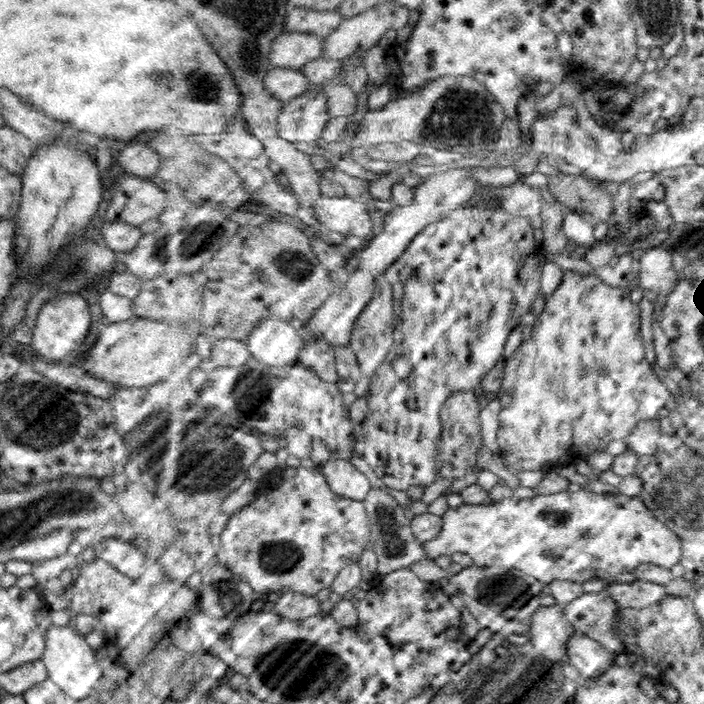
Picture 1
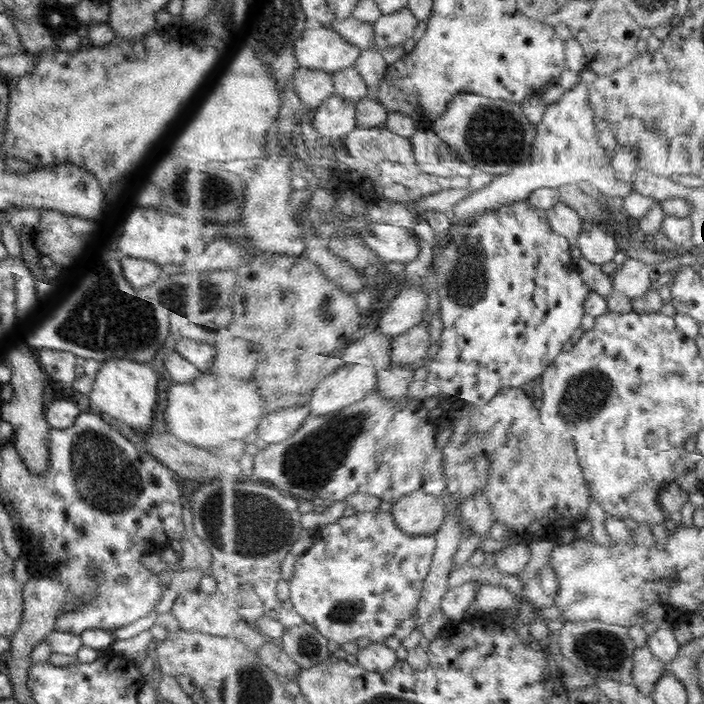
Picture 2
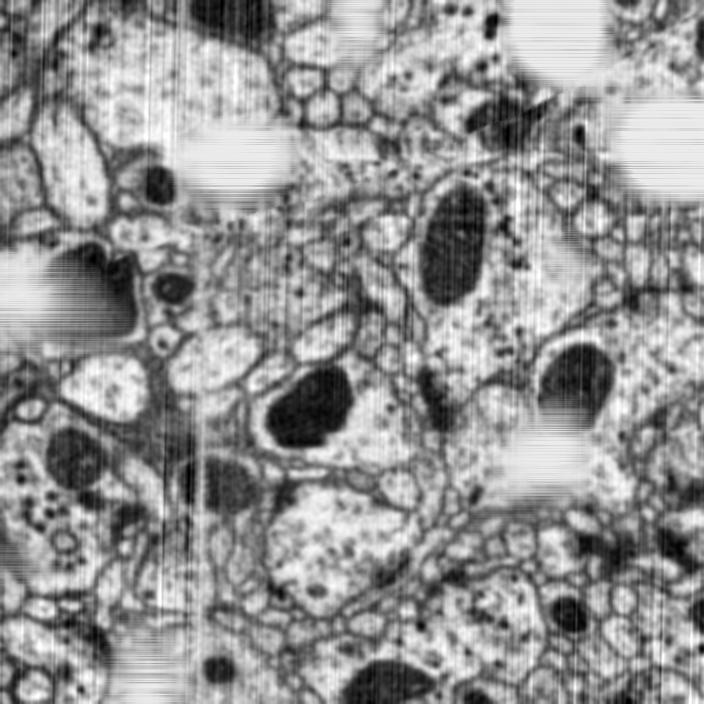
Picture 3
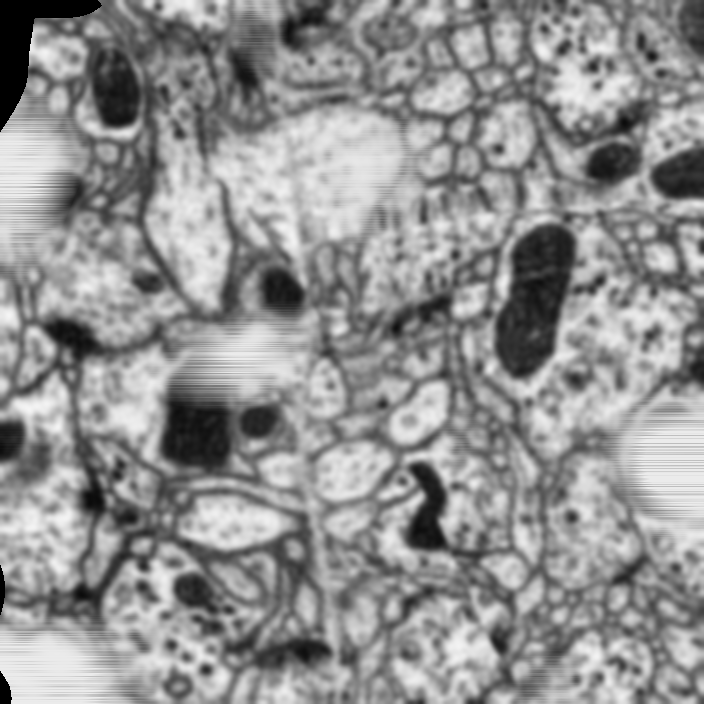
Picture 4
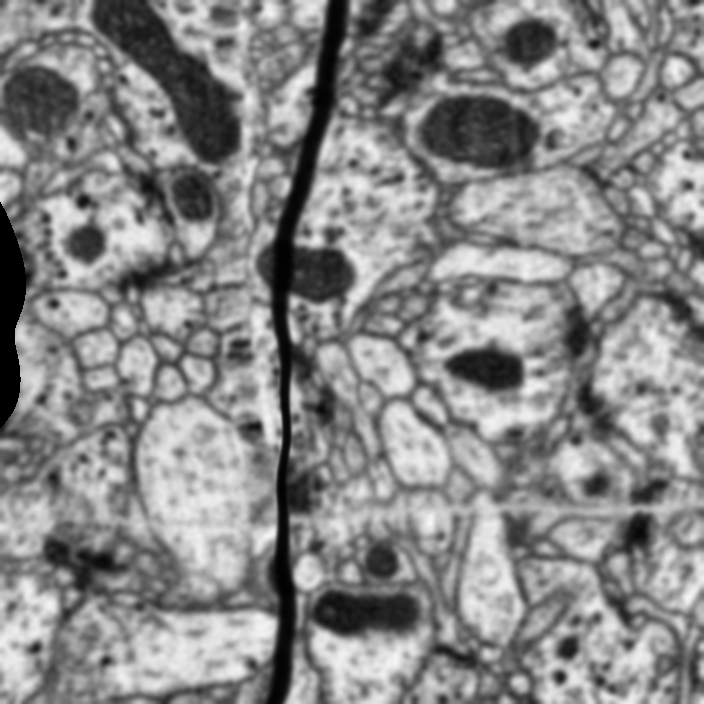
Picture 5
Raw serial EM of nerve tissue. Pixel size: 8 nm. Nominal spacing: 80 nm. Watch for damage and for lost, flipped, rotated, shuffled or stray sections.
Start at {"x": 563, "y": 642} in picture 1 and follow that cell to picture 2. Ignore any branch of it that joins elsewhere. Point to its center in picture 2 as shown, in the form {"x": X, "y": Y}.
{"x": 649, "y": 668}

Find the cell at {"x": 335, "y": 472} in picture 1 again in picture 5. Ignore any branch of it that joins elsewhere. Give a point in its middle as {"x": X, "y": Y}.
{"x": 595, "y": 281}

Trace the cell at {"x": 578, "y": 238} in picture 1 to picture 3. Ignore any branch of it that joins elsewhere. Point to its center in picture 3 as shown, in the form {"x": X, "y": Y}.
{"x": 594, "y": 219}

